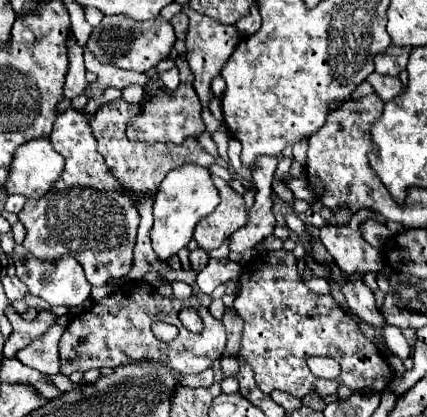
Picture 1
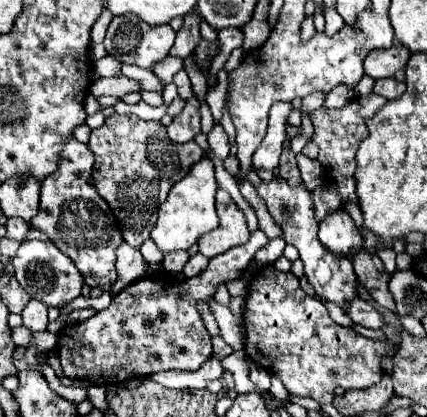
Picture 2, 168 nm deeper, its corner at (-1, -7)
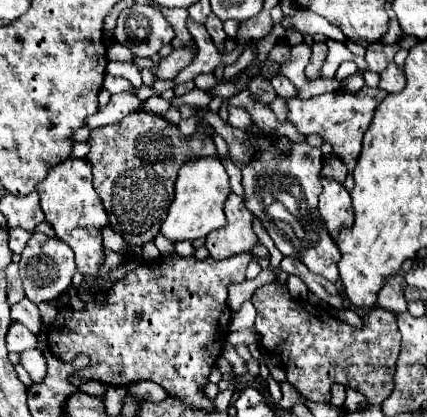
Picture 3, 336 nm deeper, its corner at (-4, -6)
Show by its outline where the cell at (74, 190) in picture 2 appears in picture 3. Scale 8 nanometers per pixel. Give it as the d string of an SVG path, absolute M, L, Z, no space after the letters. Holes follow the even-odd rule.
M69 158L53 166L45 180L37 184L37 194L45 212L45 220L53 224L57 238L69 244L75 252L77 270L81 274L97 276L97 270L103 260L101 230L109 224L109 218L101 206L101 198L97 196L91 184L91 164L85 158Z

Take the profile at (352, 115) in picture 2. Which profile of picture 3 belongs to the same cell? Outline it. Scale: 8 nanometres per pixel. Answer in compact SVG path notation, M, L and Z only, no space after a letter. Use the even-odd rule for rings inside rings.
M379 88L379 90L363 90L357 94L337 90L331 94L321 94L321 96L313 96L307 100L291 98L289 100L289 122L301 134L321 134L321 138L333 146L333 154L337 154L351 172L355 168L357 156L361 152L363 134L369 130L373 112L385 96L387 96L387 92ZM377 94L379 94L379 98L377 98Z

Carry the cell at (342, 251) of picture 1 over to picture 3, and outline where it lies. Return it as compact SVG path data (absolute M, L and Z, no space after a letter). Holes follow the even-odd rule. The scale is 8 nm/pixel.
M323 178L323 192L319 196L319 214L327 224L329 234L337 240L337 234L343 226L353 224L353 208L351 196L345 186L333 178Z

